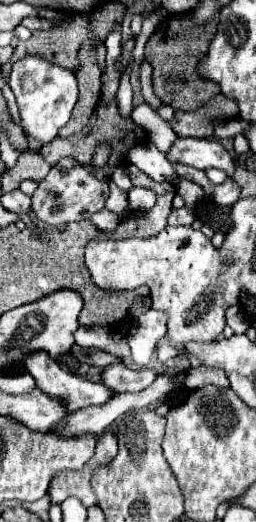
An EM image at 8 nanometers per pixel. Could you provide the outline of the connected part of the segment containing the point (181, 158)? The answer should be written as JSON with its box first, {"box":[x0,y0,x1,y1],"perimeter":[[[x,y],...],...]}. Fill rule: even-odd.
{"box":[167,137,233,177],"perimeter":[[[177,137],[171,149],[167,151],[167,159],[203,171],[209,167],[217,167],[223,169],[229,177],[233,175],[233,159],[217,139]]]}

